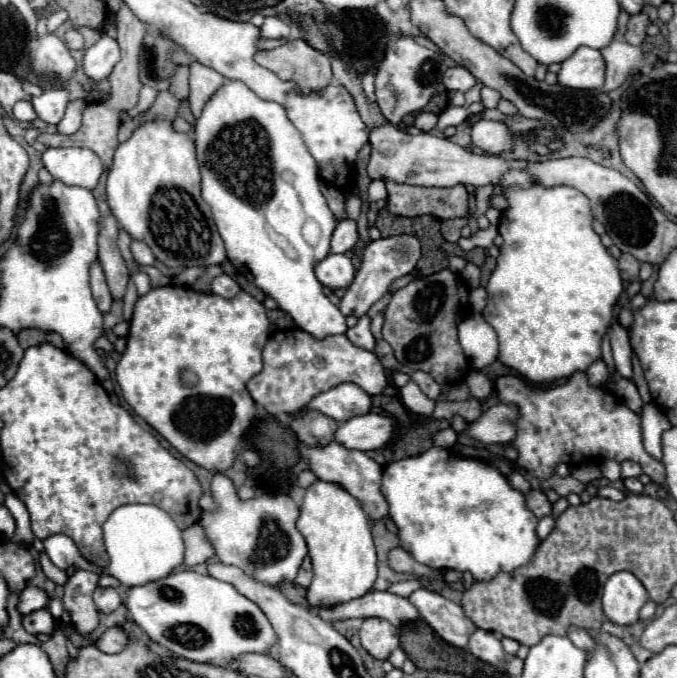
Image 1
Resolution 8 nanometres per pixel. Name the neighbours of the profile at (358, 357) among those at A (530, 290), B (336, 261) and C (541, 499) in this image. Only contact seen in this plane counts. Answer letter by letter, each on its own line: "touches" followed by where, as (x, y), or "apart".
A: apart
B: apart
C: apart

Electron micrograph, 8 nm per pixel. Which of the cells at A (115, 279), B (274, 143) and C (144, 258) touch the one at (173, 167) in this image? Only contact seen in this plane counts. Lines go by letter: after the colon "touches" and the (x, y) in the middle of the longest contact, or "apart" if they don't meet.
A: touches (108, 203)
B: touches (204, 200)
C: touches (148, 248)

